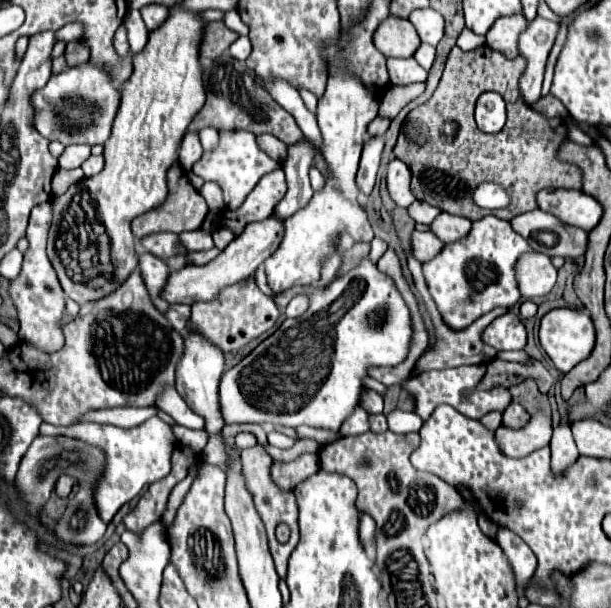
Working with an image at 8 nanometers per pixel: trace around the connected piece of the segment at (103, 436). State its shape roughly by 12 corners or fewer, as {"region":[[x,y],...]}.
{"region":[[83,421],[43,423],[105,449],[97,507],[107,523],[143,485],[171,471],[171,425],[133,429]]}

